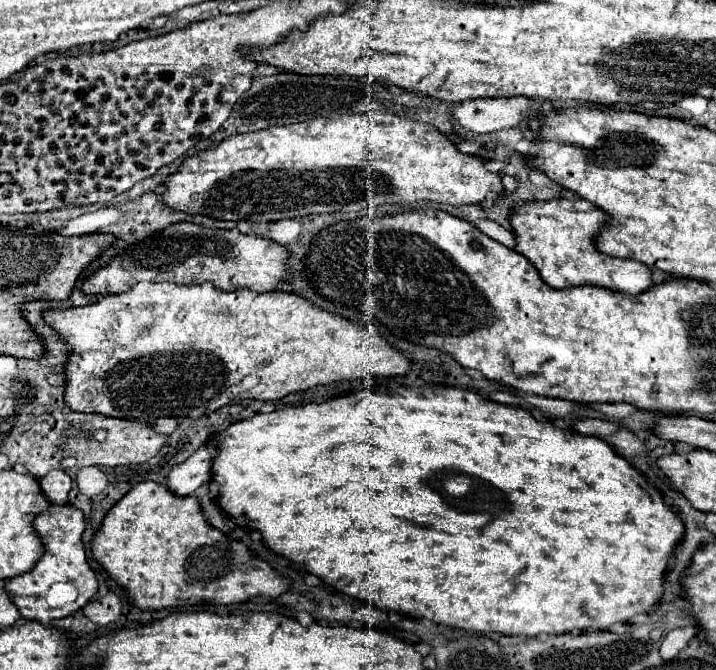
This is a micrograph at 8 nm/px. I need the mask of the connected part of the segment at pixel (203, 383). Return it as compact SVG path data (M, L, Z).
M138 283L130 287L130 291L106 295L98 301L92 301L82 307L70 307L70 309L48 309L42 313L42 319L60 335L62 341L70 345L68 361L64 363L64 377L66 377L66 389L64 389L64 403L78 413L100 413L106 417L118 417L118 419L130 419L130 421L142 421L152 425L160 417L190 417L198 419L202 415L214 413L216 409L230 405L240 399L262 399L262 401L276 401L286 397L288 393L306 391L316 385L328 385L332 381L342 379L360 379L365 377L394 377L401 376L410 371L410 361L388 345L384 337L380 337L374 325L360 326L340 315L332 315L328 311L322 311L308 303L306 299L294 295L294 293L254 293L250 289L236 289L232 293L216 289L212 283L202 285L176 285L176 283Z

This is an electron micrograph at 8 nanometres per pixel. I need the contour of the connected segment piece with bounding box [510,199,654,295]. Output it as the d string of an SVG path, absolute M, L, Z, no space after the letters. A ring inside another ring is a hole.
M550 199L530 201L510 211L510 225L516 237L514 251L524 255L540 273L542 281L554 289L576 285L598 285L624 295L638 295L654 285L652 271L634 259L608 257L596 251L594 241L606 223L606 213L588 201Z

